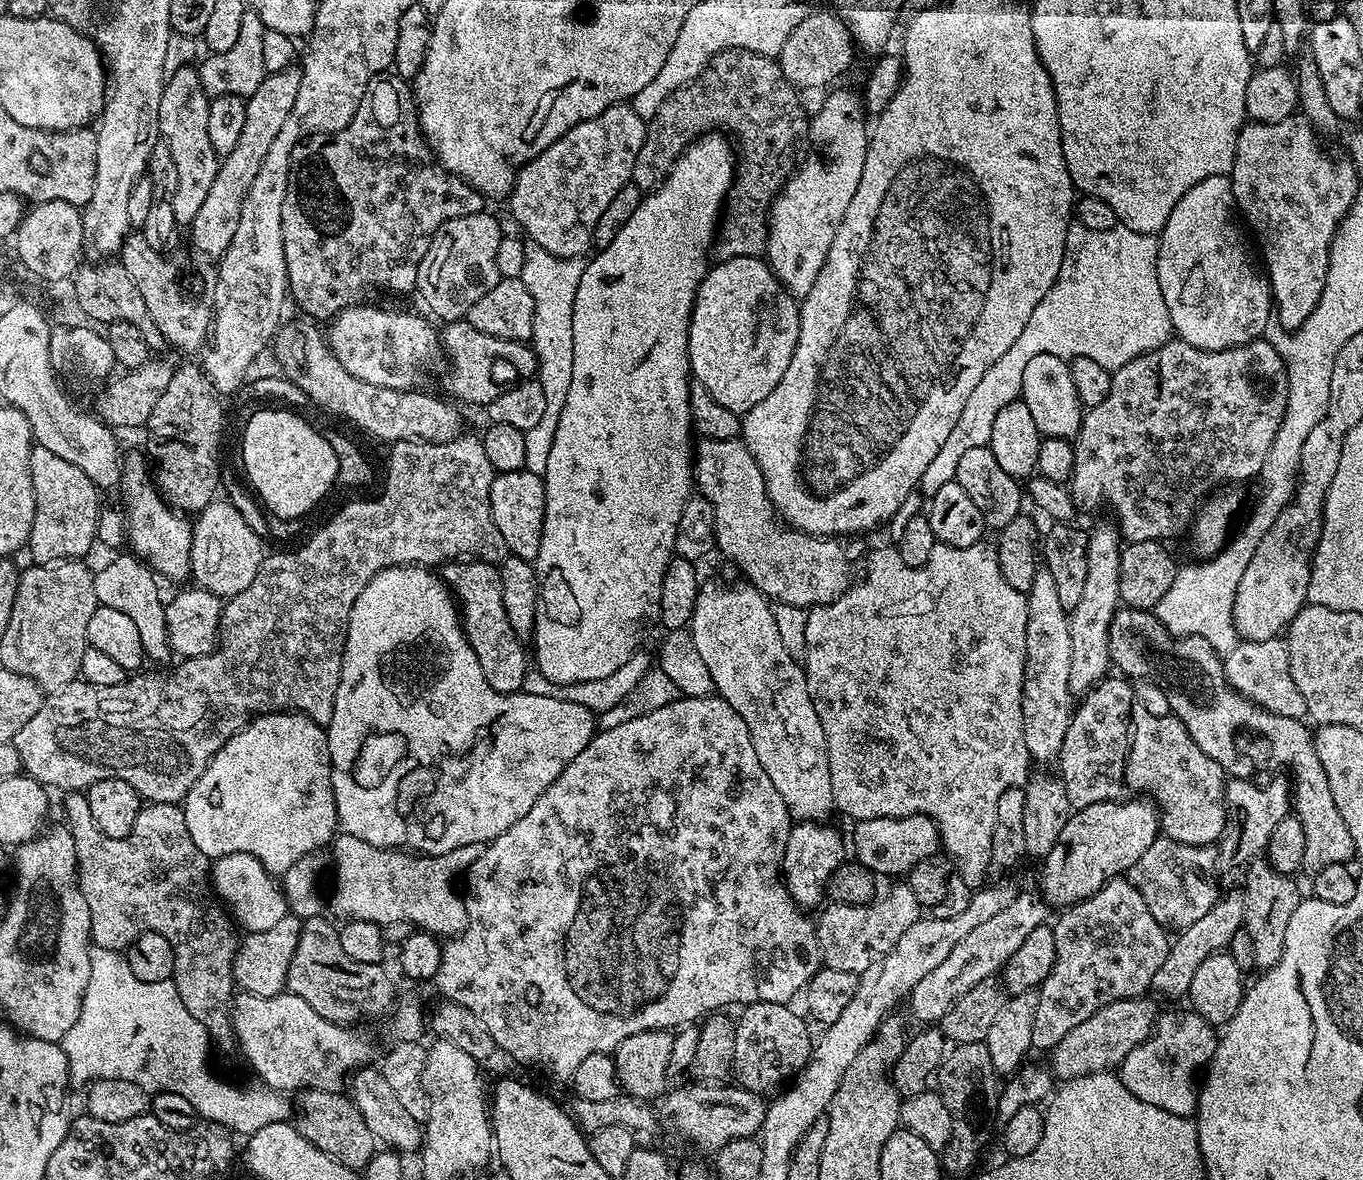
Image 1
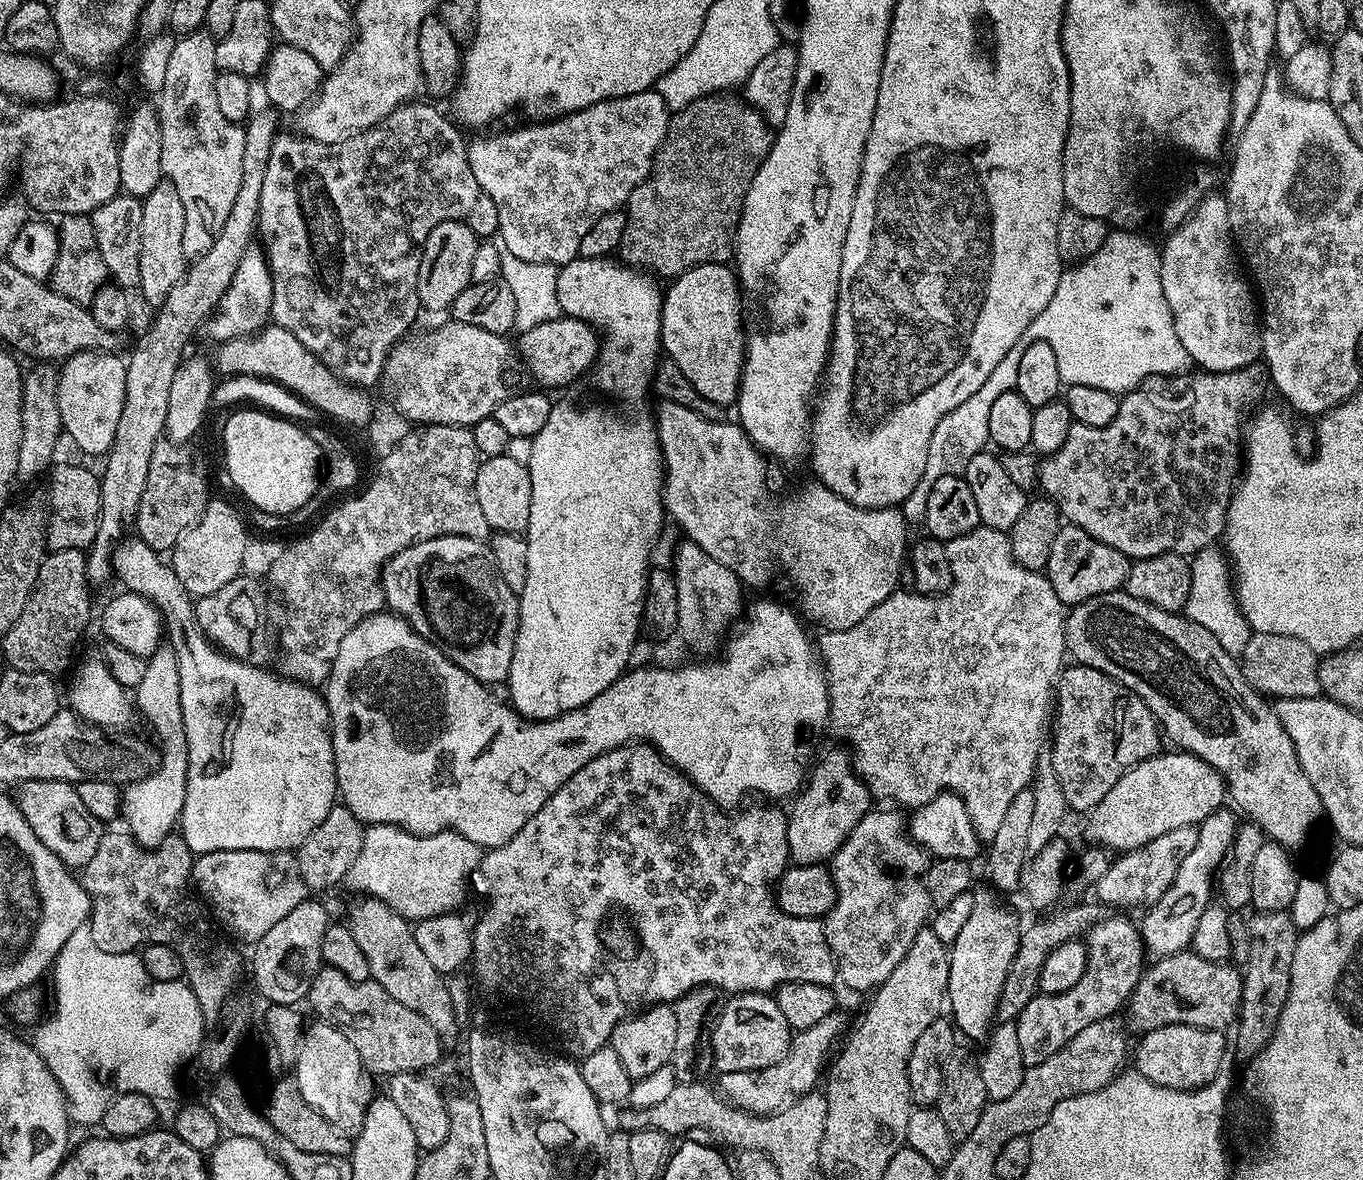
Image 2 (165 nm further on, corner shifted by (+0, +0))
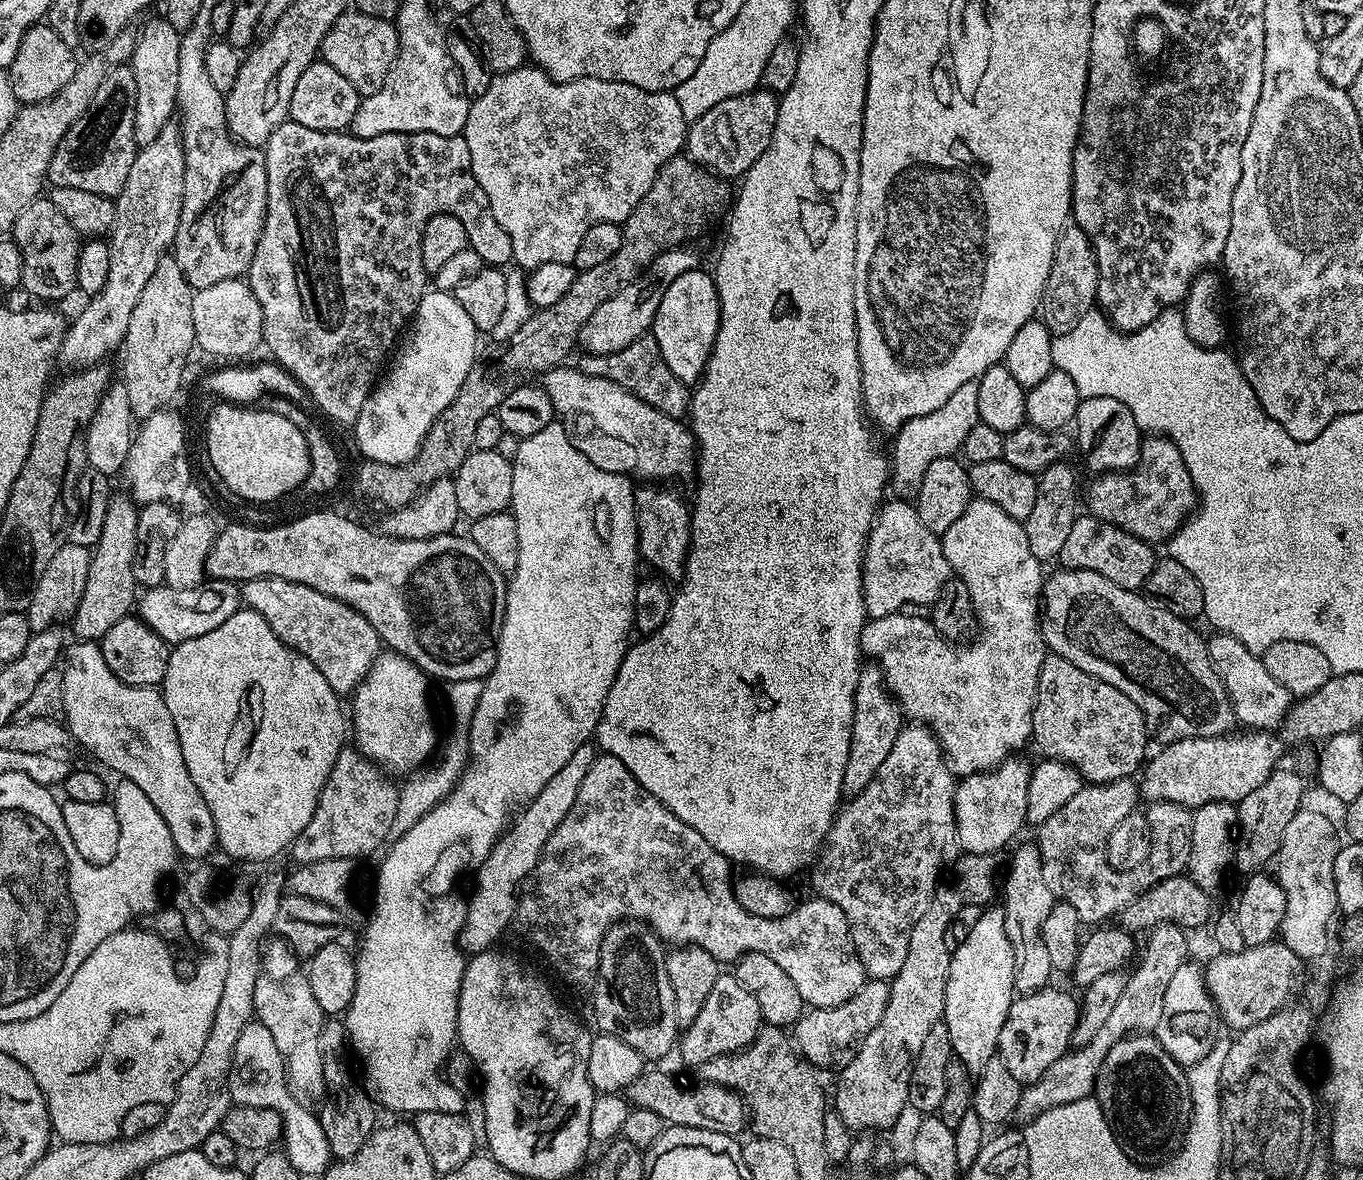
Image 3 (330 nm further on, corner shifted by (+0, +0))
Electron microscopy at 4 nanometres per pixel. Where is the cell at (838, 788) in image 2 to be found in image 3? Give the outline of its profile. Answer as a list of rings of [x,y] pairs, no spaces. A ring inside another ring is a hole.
[[[865,663],[858,674],[858,690],[854,694],[854,722],[850,736],[850,754],[846,760],[844,775],[845,797],[851,798],[862,794],[862,790],[870,786],[874,774],[878,774],[882,762],[886,762],[886,754],[894,750],[894,742],[905,726],[904,710],[889,692],[888,683],[884,680],[884,672],[879,664]]]

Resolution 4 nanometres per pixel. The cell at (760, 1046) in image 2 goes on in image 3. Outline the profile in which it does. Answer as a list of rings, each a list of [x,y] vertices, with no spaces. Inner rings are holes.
[[[722,974],[718,982],[710,990],[706,1002],[702,1002],[702,1010],[698,1010],[698,1018],[690,1027],[683,1029],[678,1040],[678,1053],[689,1066],[706,1062],[715,1056],[738,1052],[760,1033],[762,1017],[758,998],[734,974]]]

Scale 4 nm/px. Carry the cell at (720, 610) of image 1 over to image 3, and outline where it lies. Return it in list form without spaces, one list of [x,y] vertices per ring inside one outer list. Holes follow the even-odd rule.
[[[640,486],[636,493],[636,542],[639,555],[652,568],[657,568],[661,577],[672,582],[684,579],[684,567],[688,561],[688,549],[692,546],[692,521],[689,505],[676,492],[671,492],[668,486]]]

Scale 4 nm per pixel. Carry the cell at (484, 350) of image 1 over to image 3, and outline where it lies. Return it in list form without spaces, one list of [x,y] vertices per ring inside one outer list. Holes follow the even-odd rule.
[[[681,246],[658,254],[658,258],[650,262],[638,280],[618,290],[614,298],[606,298],[606,302],[602,302],[602,306],[598,306],[598,310],[586,318],[586,326],[582,326],[580,331],[579,347],[584,347],[585,353],[601,356],[622,350],[625,346],[630,346],[630,342],[649,335],[658,314],[658,302],[662,302],[662,294],[666,294],[666,286],[670,286],[670,282],[674,282],[680,275],[701,267],[699,254],[690,249],[691,247]]]

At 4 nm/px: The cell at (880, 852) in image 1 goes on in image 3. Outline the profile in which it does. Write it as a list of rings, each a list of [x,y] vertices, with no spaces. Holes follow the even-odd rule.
[[[1009,758],[1000,765],[999,768],[993,768],[991,772],[975,772],[969,776],[963,777],[956,786],[956,826],[960,833],[960,848],[970,854],[997,854],[1003,853],[1003,848],[1015,838],[1020,832],[1020,827],[1025,827],[1028,815],[1026,814],[1026,804],[1030,798],[1030,780],[1032,778],[1032,764],[1029,761],[1016,760],[1020,758]]]

